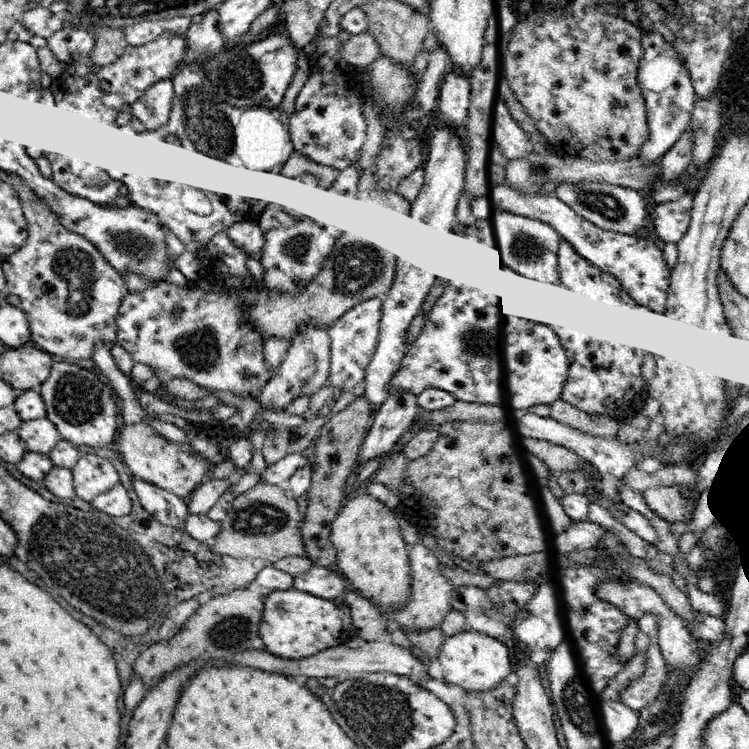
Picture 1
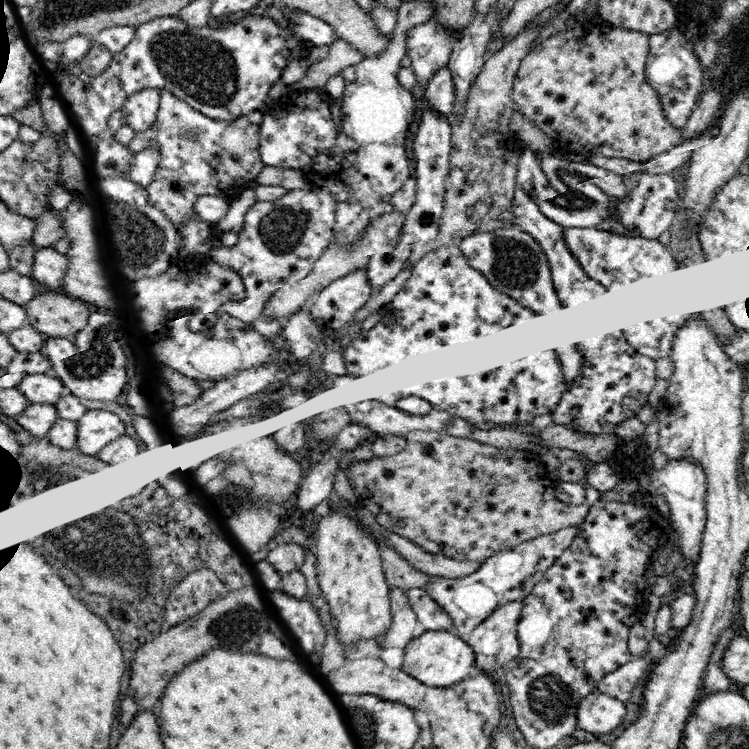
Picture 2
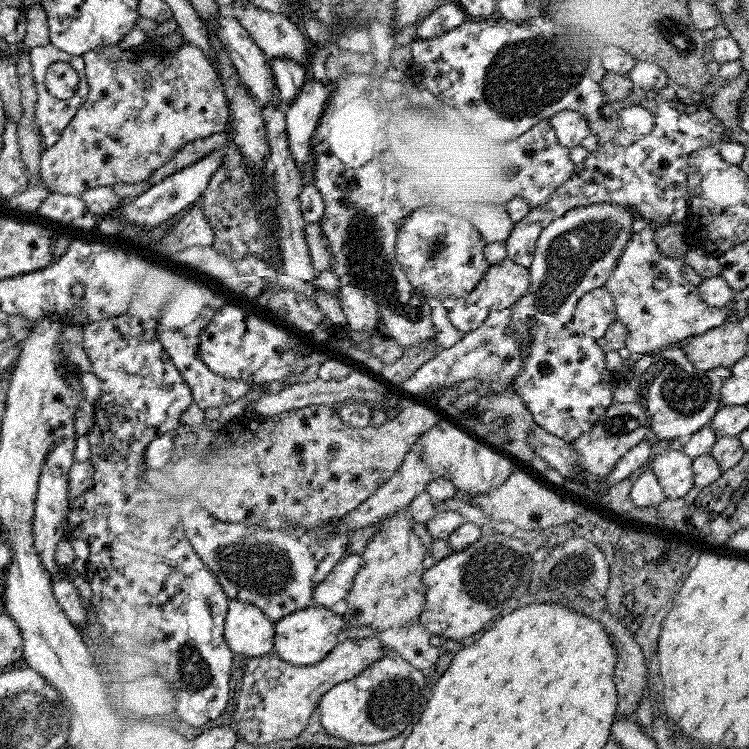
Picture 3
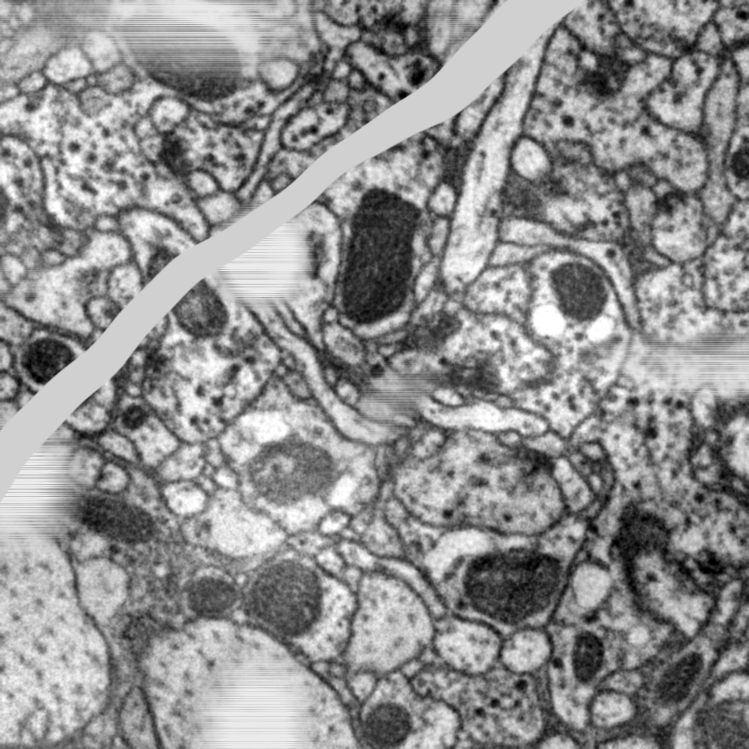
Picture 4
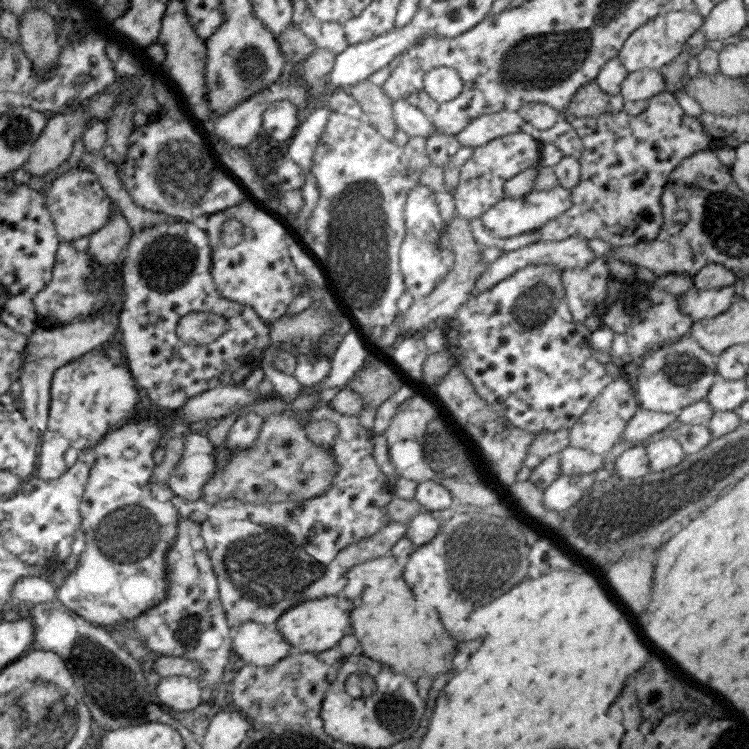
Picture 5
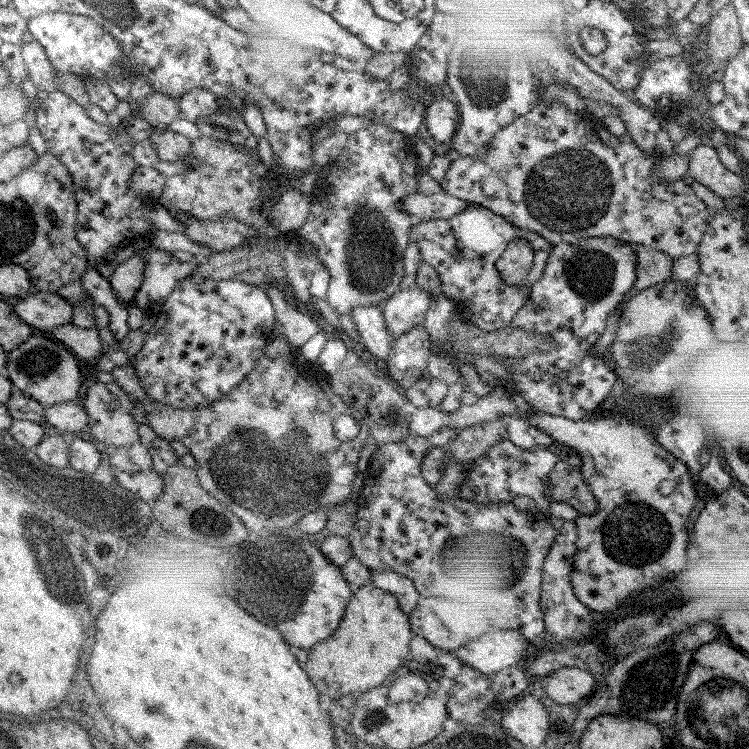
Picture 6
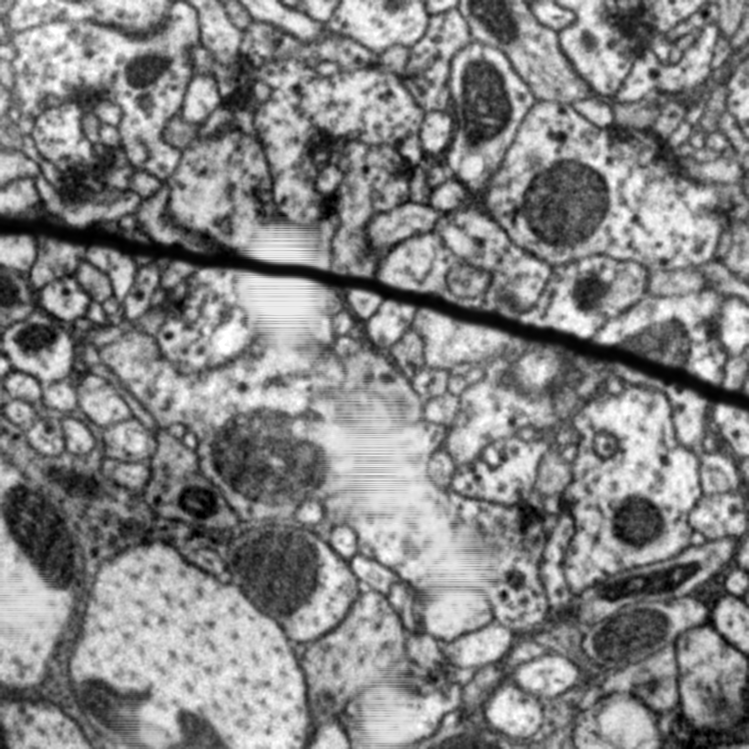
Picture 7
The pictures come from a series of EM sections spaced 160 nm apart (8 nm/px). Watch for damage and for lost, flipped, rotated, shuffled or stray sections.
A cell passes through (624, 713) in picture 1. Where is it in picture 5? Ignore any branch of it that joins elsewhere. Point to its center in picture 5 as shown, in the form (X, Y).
(181, 694)

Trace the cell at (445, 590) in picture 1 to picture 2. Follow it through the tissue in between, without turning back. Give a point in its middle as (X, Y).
(400, 633)

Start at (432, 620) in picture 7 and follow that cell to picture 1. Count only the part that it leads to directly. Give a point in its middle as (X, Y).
(472, 661)

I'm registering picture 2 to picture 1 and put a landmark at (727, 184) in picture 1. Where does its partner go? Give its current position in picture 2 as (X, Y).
(708, 181)

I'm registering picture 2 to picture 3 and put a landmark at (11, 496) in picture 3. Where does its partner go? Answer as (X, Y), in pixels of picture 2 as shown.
(735, 511)

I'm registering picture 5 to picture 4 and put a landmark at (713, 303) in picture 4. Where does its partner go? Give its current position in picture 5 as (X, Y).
(40, 281)

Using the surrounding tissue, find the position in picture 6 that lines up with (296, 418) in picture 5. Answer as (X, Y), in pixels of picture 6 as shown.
(450, 432)

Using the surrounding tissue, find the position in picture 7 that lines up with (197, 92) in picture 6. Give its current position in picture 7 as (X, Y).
(194, 103)

